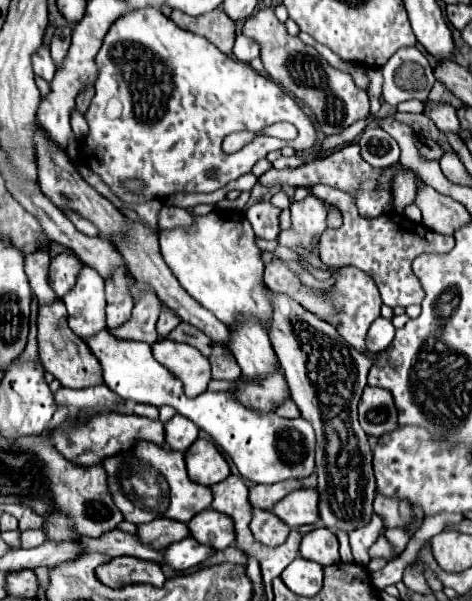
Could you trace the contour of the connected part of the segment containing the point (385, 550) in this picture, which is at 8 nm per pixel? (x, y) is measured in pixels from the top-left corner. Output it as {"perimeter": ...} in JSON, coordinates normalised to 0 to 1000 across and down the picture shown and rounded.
{"perimeter":[[[803,892],[803,899],[782,912],[782,925],[786,925],[786,928],[816,928],[816,932],[833,928],[833,922],[828,922],[828,905],[820,902],[816,892]]]}

